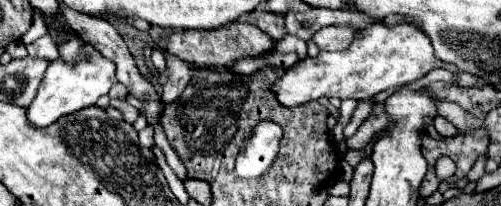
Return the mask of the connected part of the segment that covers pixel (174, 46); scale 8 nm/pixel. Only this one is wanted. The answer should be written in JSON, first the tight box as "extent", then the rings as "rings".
{"extent":[167,22,275,66],"rings":[[[233,22],[217,30],[185,30],[183,34],[171,34],[167,42],[167,52],[179,56],[197,66],[231,66],[241,58],[259,58],[275,48],[275,40],[263,30],[251,24]]]}

